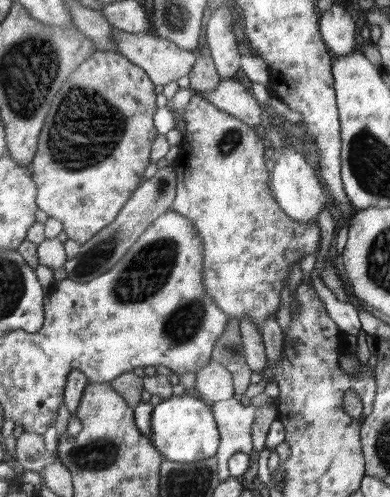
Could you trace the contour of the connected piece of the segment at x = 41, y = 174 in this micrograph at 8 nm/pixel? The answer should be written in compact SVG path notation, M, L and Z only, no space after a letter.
M98 50L68 75L56 98L50 102L31 162L32 180L38 190L36 204L49 217L60 220L68 238L78 244L84 244L116 219L124 203L140 184L157 135L153 123L157 109L155 90L155 84L142 67L116 51Z

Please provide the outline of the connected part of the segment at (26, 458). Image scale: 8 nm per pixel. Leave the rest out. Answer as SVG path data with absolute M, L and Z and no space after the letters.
M22 432L16 440L16 460L25 470L42 472L44 466L50 462L48 452L44 444L44 438L40 434Z

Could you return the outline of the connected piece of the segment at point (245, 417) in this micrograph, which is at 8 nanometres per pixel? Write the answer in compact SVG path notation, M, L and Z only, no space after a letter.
M230 398L210 404L219 430L220 444L215 454L220 481L231 476L228 461L236 453L250 454L253 450L251 428L257 408Z

